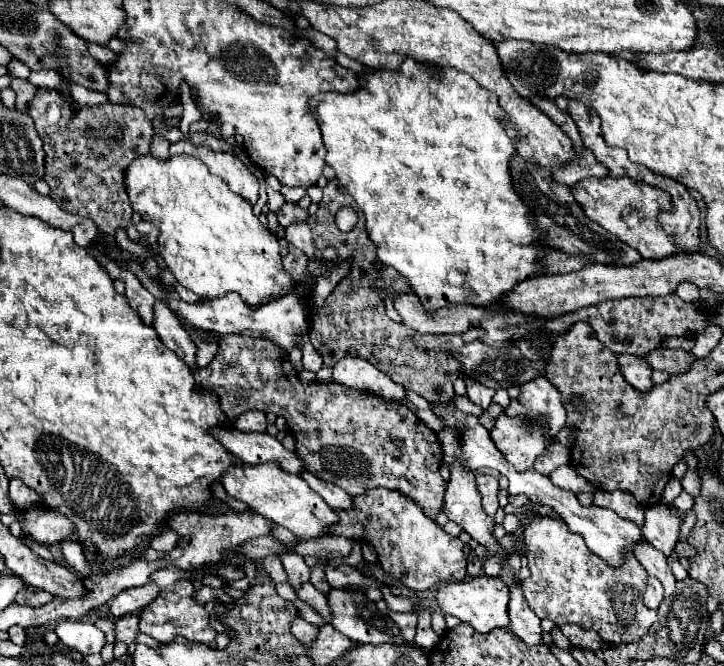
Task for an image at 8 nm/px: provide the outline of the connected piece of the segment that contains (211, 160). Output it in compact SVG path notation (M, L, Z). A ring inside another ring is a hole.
M185 138L169 146L169 156L175 154L199 158L203 164L207 164L211 174L217 174L223 182L227 182L227 186L231 186L231 192L243 196L249 204L257 204L259 182L231 152L215 152L209 146L197 146L189 138Z

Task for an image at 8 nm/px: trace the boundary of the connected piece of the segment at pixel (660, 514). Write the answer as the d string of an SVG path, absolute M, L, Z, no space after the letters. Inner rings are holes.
M653 504L649 512L645 512L645 524L641 526L643 538L669 558L679 538L681 524L683 520L671 508L665 504Z

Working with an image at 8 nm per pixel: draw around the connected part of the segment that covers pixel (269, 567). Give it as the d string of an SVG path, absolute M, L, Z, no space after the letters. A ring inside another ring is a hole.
M267 556L267 558L263 560L263 566L265 566L267 574L275 576L275 584L287 582L287 574L285 574L285 568L283 568L283 564L279 562L279 556Z

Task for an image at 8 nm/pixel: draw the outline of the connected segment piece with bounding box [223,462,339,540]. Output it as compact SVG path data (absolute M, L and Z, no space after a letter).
M241 464L241 466L231 466L223 474L223 486L229 496L245 502L249 508L253 508L257 514L269 518L271 522L285 526L291 530L299 540L311 540L311 538L321 538L329 534L329 528L339 522L339 516L329 504L313 492L307 482L299 476L289 476L283 472L277 464Z

